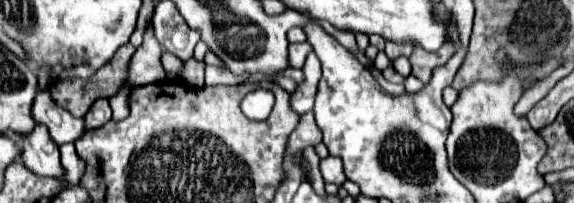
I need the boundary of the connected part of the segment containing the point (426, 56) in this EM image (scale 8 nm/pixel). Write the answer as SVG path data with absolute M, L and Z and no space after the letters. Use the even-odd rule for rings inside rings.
M445 41L443 47L439 51L425 51L423 47L415 47L415 53L411 53L409 61L411 61L411 75L421 79L423 83L429 83L431 79L431 71L437 67L437 65L443 65L447 63L447 59L455 53L457 45L453 41Z

